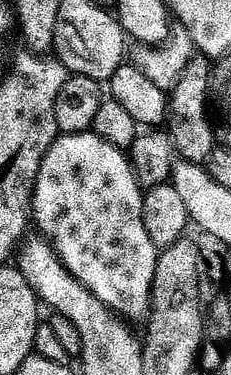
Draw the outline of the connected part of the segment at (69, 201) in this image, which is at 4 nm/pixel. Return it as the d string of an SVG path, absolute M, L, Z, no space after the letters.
M91 130L57 135L36 175L30 216L35 227L36 224L40 227L39 235L51 244L63 262L64 269L86 286L98 302L128 322L145 317L155 282L158 249L144 226L144 192L129 157L121 149Z

